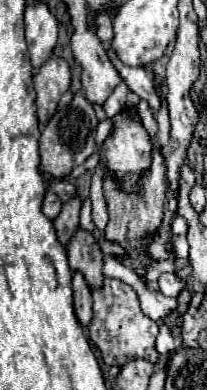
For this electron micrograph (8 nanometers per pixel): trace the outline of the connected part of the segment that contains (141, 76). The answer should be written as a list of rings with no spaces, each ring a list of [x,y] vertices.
[[[107,48],[107,56],[109,60],[113,62],[115,70],[119,72],[119,76],[123,78],[123,82],[129,86],[131,92],[135,92],[139,98],[145,98],[151,106],[153,112],[157,112],[157,108],[161,106],[161,100],[157,96],[157,90],[155,90],[155,82],[151,78],[151,74],[143,68],[133,68],[133,66],[127,66],[121,62],[121,58],[115,54],[113,48]]]

